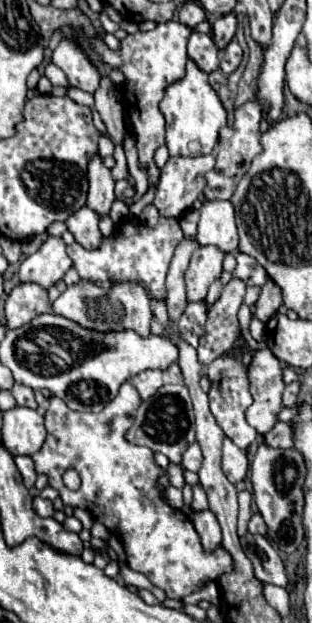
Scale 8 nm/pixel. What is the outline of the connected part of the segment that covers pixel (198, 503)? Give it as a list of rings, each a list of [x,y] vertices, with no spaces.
[[[197,483],[193,485],[193,503],[191,503],[193,511],[203,511],[203,509],[209,509],[207,505],[207,493],[203,493],[203,487]]]

